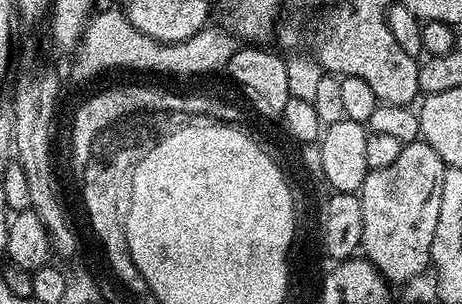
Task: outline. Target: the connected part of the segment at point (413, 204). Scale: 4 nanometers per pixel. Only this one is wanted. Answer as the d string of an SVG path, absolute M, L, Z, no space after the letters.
M417 139L411 144L404 144L401 154L397 154L397 159L395 159L390 166L370 169L365 178L365 182L358 190L357 195L361 202L362 255L379 271L383 279L390 282L392 285L403 284L406 280L415 280L423 271L428 271L431 262L431 247L433 246L433 229L437 227L437 214L441 211L441 182L443 181L444 171L445 165L441 158L441 154L437 154L437 150L433 150L433 146L424 144L422 139Z

